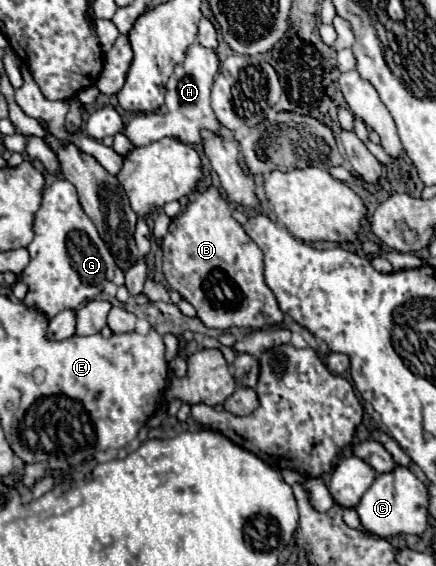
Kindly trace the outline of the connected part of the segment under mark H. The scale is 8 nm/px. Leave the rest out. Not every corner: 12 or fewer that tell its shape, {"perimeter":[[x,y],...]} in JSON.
{"perimeter":[[194,44],[166,84],[166,114],[130,120],[124,136],[200,146],[222,136],[210,108],[218,58]]}

